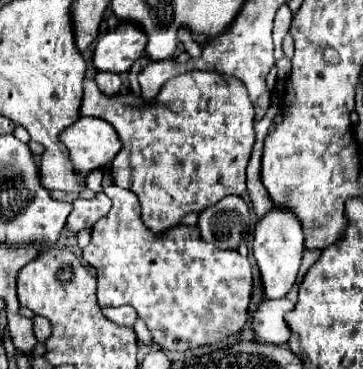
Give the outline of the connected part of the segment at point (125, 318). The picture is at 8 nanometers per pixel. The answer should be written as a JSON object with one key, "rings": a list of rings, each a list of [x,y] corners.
{"rings":[[[121,306],[121,308],[105,308],[103,314],[113,320],[119,326],[129,326],[133,328],[133,322],[137,322],[137,312],[131,306]]]}

